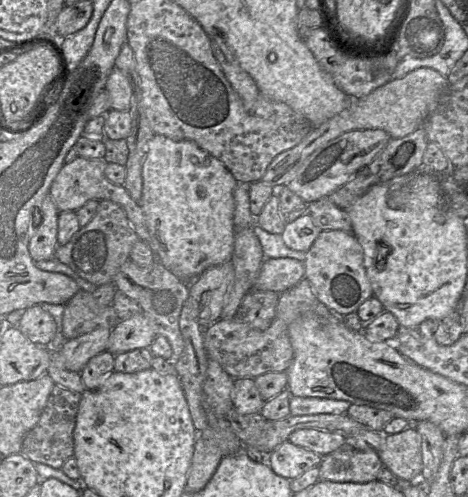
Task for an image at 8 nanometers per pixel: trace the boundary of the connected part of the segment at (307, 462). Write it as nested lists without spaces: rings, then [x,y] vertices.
[[[289,441],[280,444],[266,459],[275,474],[291,481],[319,466],[321,461],[322,457],[317,453]]]

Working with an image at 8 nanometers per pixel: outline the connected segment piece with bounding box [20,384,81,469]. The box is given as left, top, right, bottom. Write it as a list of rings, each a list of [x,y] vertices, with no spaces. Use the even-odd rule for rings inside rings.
[[[55,384],[37,424],[25,436],[20,453],[33,463],[61,469],[74,456],[73,433],[80,400],[81,394]]]

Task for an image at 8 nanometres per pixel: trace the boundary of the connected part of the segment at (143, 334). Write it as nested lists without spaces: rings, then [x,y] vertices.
[[[144,312],[120,321],[112,328],[107,351],[114,355],[140,348],[150,348],[156,333]]]

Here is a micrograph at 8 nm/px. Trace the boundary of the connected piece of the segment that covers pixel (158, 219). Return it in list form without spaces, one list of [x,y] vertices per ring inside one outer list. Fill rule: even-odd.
[[[154,135],[147,146],[142,166],[141,209],[151,237],[156,261],[183,282],[192,282],[206,269],[232,260],[234,252],[234,190],[237,181],[217,158],[188,140]]]

